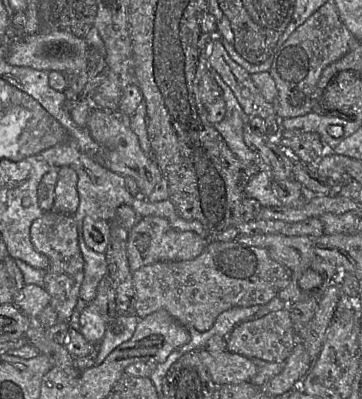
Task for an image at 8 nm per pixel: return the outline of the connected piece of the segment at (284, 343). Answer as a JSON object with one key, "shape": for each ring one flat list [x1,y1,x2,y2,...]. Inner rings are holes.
{"shape":[[288,308,270,312,255,320,238,324,226,337,227,350,266,362,285,362,296,344,296,331]]}

